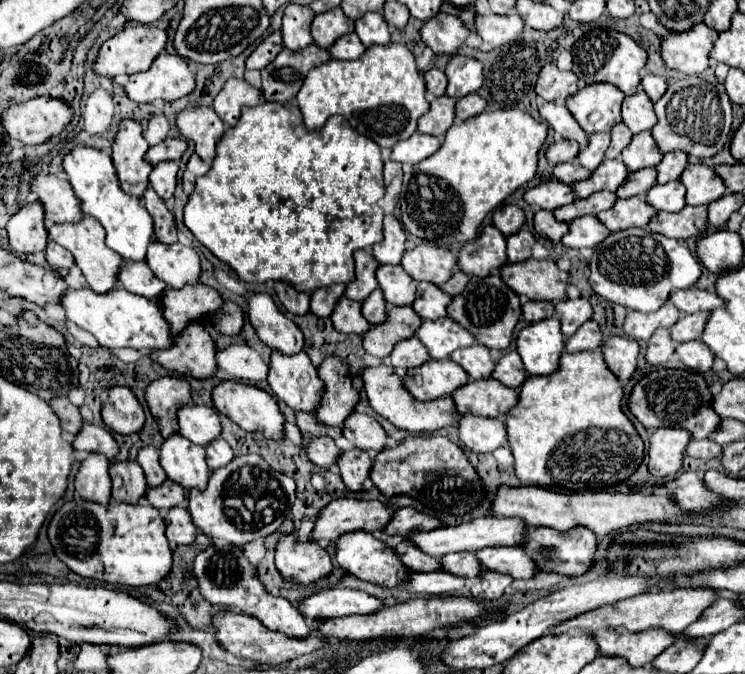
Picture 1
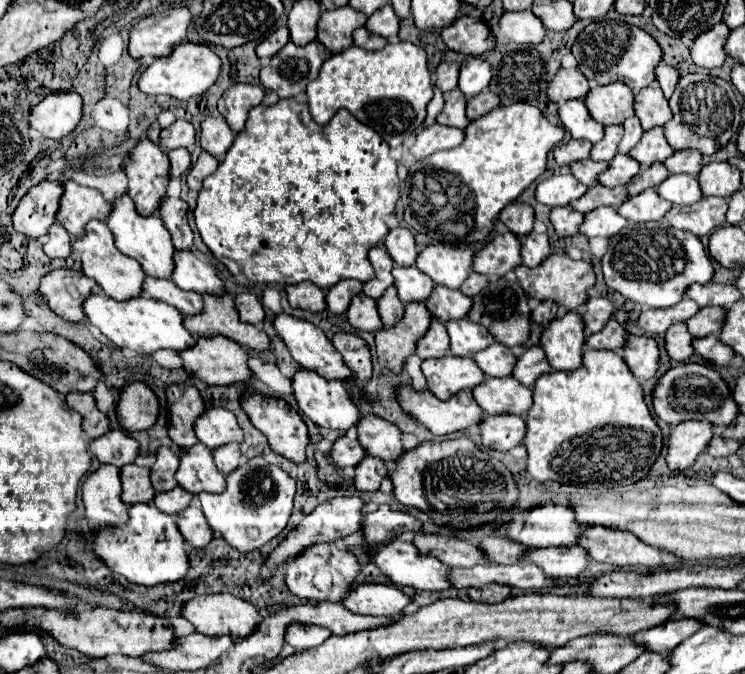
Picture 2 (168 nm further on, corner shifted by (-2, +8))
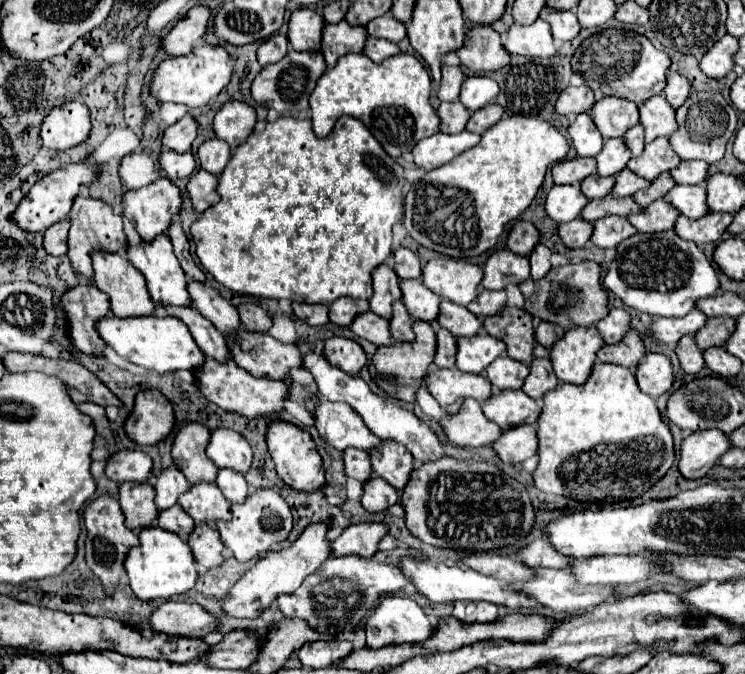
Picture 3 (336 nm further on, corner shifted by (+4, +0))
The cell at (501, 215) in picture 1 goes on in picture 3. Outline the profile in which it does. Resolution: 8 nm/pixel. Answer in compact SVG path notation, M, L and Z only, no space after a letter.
M518 220L512 230L508 232L508 248L516 254L522 254L522 256L530 256L532 248L538 244L540 236L538 236L538 230L532 222L522 222Z

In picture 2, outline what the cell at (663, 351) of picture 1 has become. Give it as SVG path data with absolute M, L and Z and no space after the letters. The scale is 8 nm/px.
M674 324L674 328L670 328L670 332L666 332L666 352L670 354L672 360L676 362L686 362L692 354L692 334L688 332L686 324Z

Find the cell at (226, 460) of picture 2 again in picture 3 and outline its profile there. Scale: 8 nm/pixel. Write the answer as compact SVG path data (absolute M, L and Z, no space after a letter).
M220 468L220 470L218 470L218 476L216 476L216 484L218 484L218 488L222 490L222 494L224 494L230 502L242 502L242 500L248 496L246 480L244 480L244 476L238 474L238 472Z

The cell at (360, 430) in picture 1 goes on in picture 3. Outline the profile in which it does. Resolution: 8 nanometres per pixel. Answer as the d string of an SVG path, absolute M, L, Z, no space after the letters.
M382 440L380 448L372 448L368 454L372 460L372 470L396 490L402 490L414 468L412 454L394 440Z

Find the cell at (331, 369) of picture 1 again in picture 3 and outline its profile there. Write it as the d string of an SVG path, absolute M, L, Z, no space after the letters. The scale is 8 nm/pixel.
M340 336L326 340L324 356L328 358L330 364L334 364L336 368L342 368L350 376L356 376L366 364L366 354L362 346L358 346L354 340L340 338Z

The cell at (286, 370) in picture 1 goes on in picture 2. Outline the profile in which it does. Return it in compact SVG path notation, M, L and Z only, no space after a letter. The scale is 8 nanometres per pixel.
M300 370L294 374L294 380L292 380L292 386L294 386L294 394L296 394L296 400L298 400L298 406L300 410L318 426L322 428L332 428L332 430L350 430L350 428L356 428L358 422L362 420L362 412L360 412L360 406L352 400L350 392L346 390L344 384L338 384L336 380L332 382L326 382L322 376L318 376L316 372L310 372L310 370Z

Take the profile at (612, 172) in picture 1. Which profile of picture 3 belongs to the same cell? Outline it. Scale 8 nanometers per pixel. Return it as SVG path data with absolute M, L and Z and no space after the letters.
M624 168L624 172L620 172L616 176L616 184L612 188L612 196L616 196L616 198L620 198L620 196L632 196L636 190L644 190L648 184L650 184L648 180L636 176L632 170Z

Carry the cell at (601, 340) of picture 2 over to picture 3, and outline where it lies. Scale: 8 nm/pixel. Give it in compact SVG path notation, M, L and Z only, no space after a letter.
M630 330L628 336L624 336L624 340L620 340L620 344L612 344L612 346L606 344L604 348L600 348L600 352L596 356L600 362L626 366L632 370L644 358L644 354L646 354L646 350L644 350L644 344L642 344L638 332Z

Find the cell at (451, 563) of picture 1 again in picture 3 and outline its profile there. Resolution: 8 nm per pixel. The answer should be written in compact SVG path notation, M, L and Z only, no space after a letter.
M536 540L528 546L524 546L522 550L518 550L516 560L520 560L522 564L530 564L530 568L564 568L564 566L568 566L568 560L564 556L560 556L560 552L552 550L552 546L548 546L548 542L544 542L544 540Z

